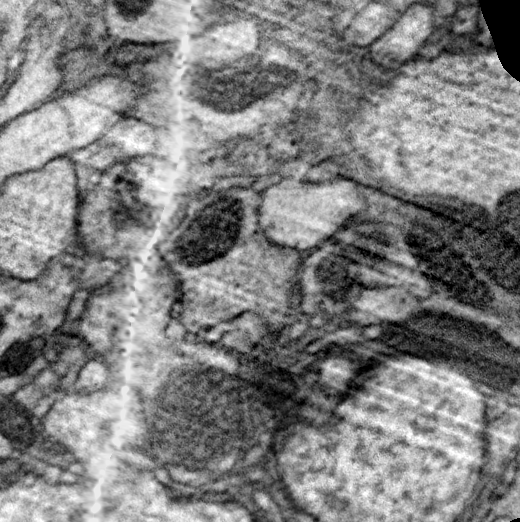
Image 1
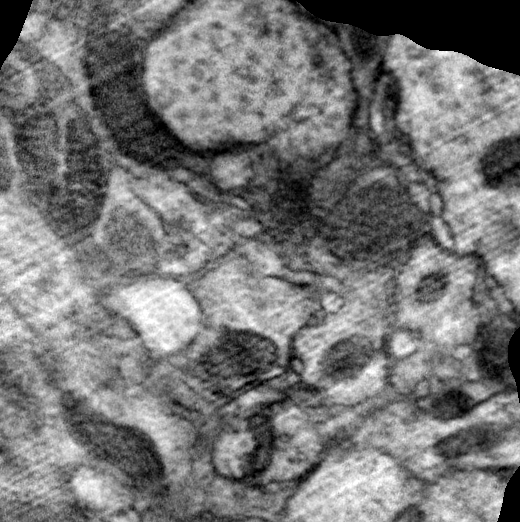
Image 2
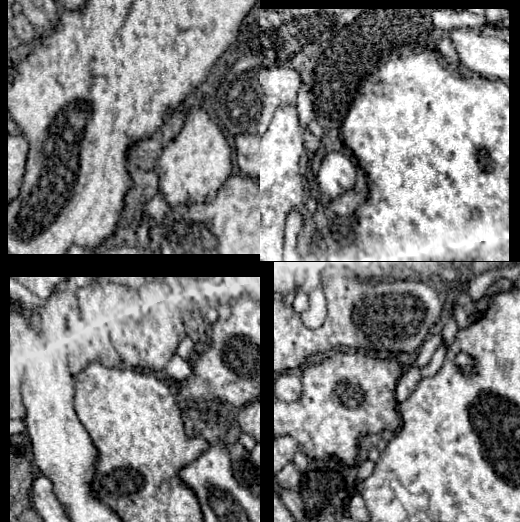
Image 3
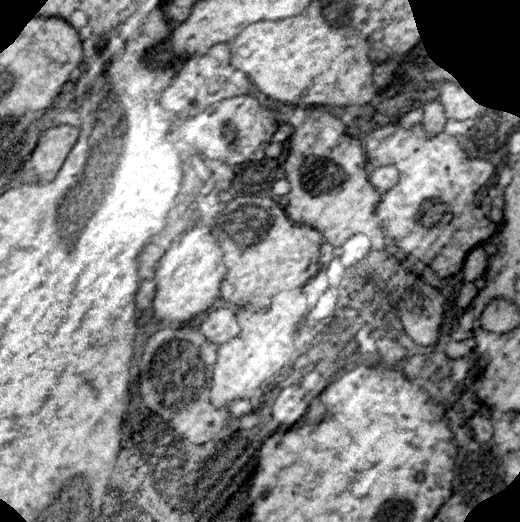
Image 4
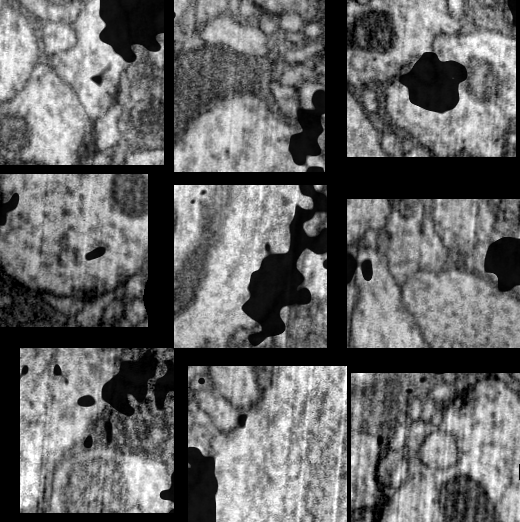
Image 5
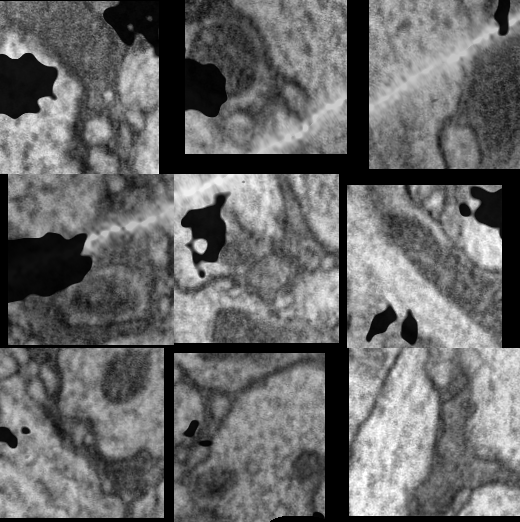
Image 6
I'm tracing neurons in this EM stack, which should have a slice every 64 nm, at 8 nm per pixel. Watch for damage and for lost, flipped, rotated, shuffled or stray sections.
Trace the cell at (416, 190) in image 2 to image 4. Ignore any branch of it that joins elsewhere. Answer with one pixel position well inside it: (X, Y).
(466, 294)

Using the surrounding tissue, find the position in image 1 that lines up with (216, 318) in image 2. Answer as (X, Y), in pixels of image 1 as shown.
(253, 246)

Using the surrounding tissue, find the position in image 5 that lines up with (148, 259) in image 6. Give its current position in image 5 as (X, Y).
(117, 140)

